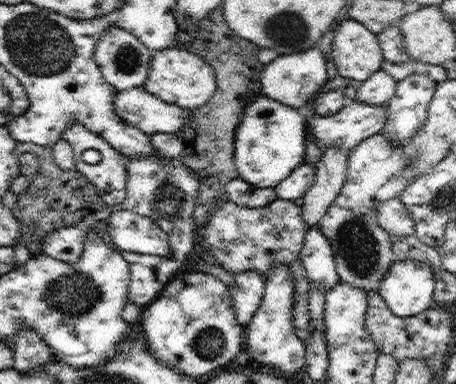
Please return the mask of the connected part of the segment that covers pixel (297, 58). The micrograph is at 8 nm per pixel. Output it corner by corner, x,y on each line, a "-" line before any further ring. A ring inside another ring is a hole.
310,48
300,54
288,54
288,56
278,56
274,62
264,65
262,70
262,93
268,98
276,99
290,107
300,108
308,103
314,92
326,84
328,74
326,74
327,60
318,48

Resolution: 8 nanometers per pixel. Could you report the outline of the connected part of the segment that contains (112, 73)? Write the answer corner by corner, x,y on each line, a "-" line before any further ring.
108,25
108,29
102,31
102,37
96,41
94,60
105,81
118,91
142,87
150,72
151,58
150,49
144,46
138,37
118,25

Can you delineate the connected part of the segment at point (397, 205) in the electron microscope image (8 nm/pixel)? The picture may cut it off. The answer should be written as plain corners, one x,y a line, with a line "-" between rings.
399,197
378,203
376,205
376,218
378,224
387,230
389,235
416,234
414,220

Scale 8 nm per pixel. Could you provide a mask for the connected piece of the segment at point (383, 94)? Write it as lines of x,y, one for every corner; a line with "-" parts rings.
380,68
370,78
357,84
355,98
363,103
382,105
394,96
396,85
396,79

